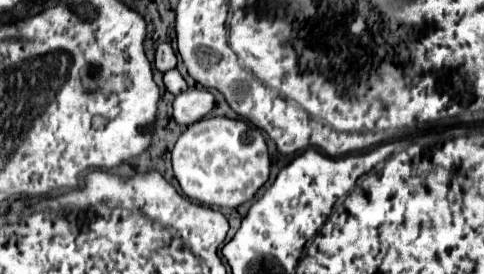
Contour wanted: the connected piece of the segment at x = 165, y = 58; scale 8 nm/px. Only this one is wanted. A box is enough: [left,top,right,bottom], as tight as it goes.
[154,43,176,73]

